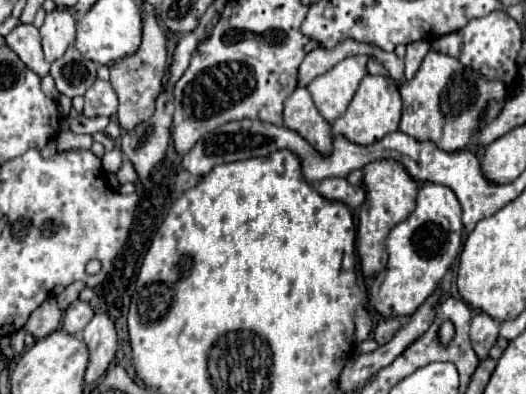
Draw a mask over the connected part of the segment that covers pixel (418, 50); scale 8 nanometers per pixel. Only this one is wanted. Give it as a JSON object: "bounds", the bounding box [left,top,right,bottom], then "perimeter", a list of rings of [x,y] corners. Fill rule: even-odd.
{"bounds":[404,40,430,80],"perimeter":[[[426,40],[412,42],[412,44],[406,46],[406,58],[404,58],[404,62],[406,62],[406,80],[412,80],[412,76],[420,68],[420,62],[426,56],[428,50],[430,50],[430,44]]]}

